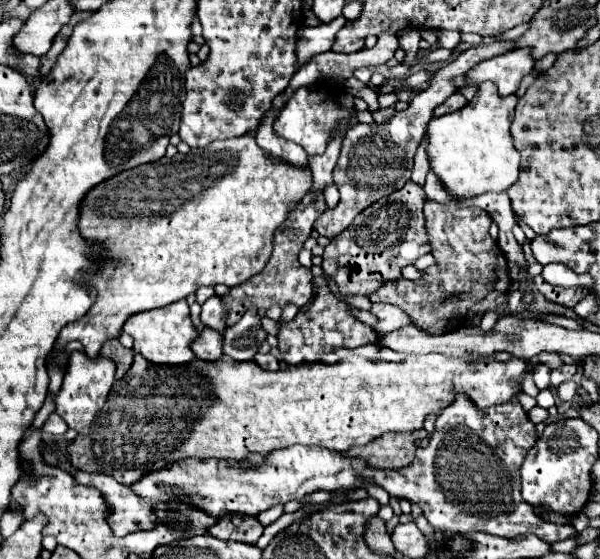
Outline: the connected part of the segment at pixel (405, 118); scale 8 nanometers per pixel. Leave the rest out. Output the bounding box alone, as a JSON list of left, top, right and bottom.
[313,40,515,238]

